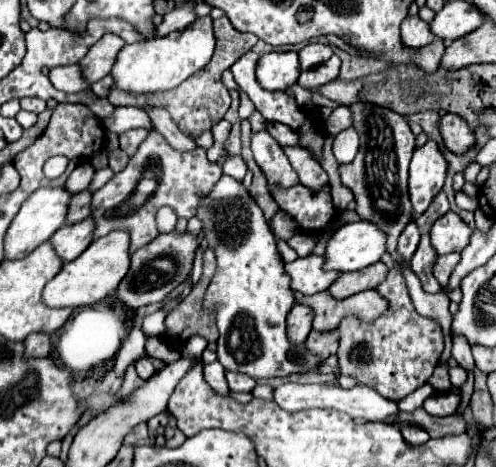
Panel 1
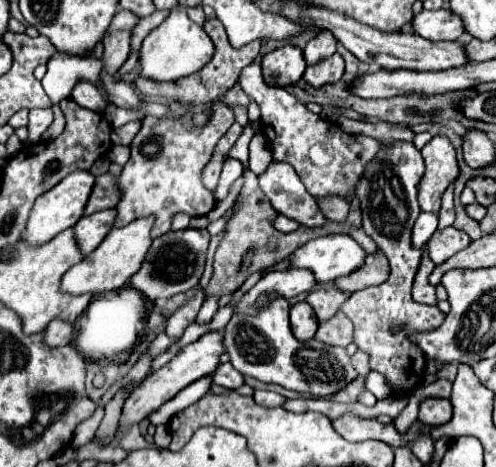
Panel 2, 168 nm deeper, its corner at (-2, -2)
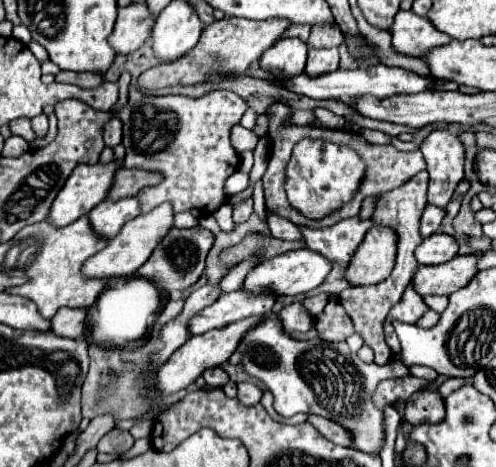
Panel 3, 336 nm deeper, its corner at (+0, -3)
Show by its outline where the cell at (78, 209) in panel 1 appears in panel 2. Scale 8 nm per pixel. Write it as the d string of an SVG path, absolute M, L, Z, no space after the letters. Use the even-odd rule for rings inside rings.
M102 174L96 178L88 204L84 208L84 216L90 216L106 208L114 208L114 204L118 204L118 180L110 174Z

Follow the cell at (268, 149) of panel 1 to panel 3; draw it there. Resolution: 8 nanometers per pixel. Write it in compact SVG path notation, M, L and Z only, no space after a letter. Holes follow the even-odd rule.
M356 215L350 219L342 219L326 229L302 227L302 235L308 249L324 255L326 259L346 269L370 227L372 227L372 219L360 219Z

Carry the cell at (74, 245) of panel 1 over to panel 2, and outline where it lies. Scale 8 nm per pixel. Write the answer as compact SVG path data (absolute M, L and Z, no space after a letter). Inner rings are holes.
M102 210L92 216L82 216L78 224L74 224L74 236L82 256L88 256L92 250L98 248L98 244L110 232L112 222L114 222L114 210Z

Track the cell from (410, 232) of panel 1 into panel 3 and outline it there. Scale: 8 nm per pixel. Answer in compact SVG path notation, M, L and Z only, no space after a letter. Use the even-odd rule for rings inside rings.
M428 205L424 209L424 215L422 215L422 225L420 225L420 231L422 231L422 237L430 237L432 233L436 233L440 229L440 223L444 219L446 211L442 207L436 207L436 205Z

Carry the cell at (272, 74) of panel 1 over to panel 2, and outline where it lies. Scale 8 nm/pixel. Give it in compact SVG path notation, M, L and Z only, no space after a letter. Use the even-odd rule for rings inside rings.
M284 46L264 54L262 58L262 74L266 84L270 86L290 86L296 84L306 70L306 62L302 50L296 46Z

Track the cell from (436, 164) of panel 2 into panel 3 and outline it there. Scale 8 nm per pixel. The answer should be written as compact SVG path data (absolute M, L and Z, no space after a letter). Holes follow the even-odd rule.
M444 129L444 131L432 131L424 139L420 151L424 153L430 173L428 203L446 207L448 201L452 199L456 185L464 177L466 149L454 133Z

